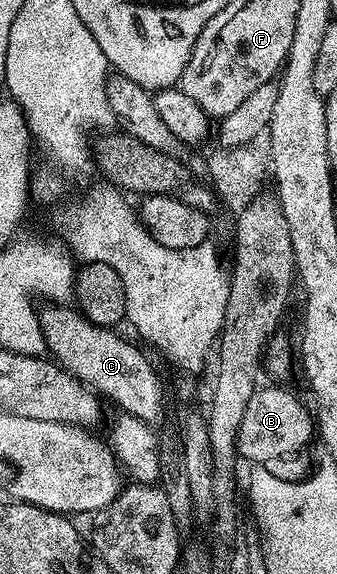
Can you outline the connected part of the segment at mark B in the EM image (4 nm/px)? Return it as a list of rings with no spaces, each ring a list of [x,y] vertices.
[[[281,385],[258,386],[251,401],[247,401],[247,410],[243,412],[243,421],[239,421],[237,434],[237,453],[243,460],[250,459],[253,465],[269,465],[280,451],[293,451],[296,447],[305,447],[309,438],[315,435],[315,419],[309,411],[289,391]]]

